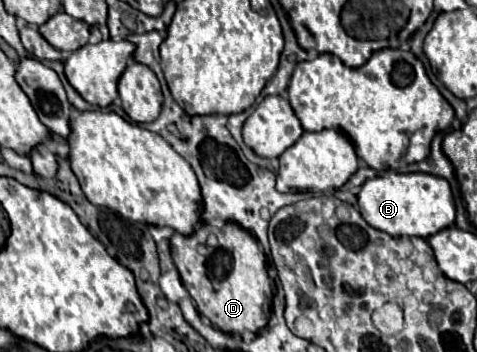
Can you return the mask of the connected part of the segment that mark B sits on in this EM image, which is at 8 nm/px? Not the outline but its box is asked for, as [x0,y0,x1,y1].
[358,173,456,237]

